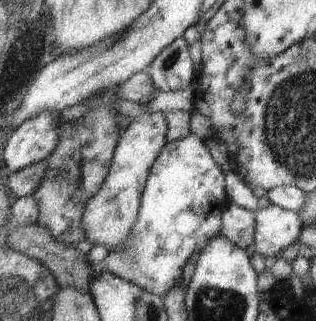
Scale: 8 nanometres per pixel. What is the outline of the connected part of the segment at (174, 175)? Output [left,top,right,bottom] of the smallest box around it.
[104,134,226,295]

